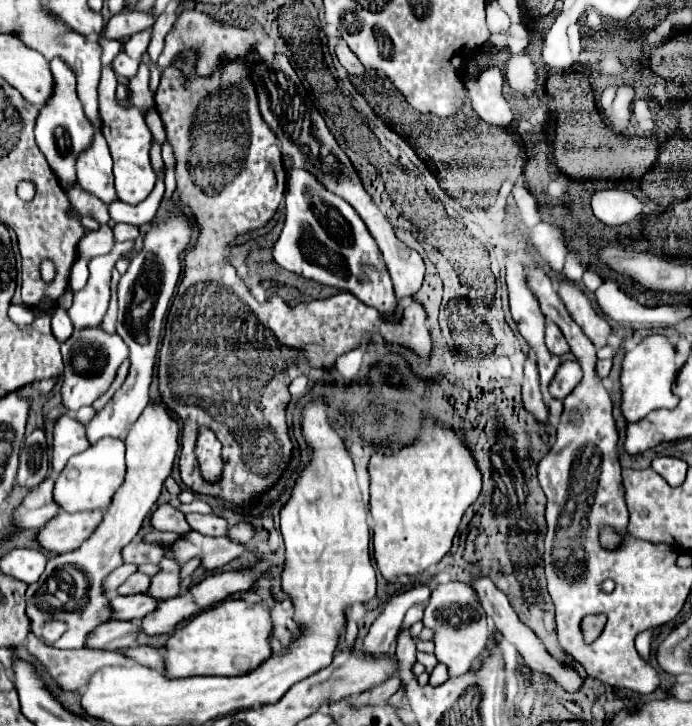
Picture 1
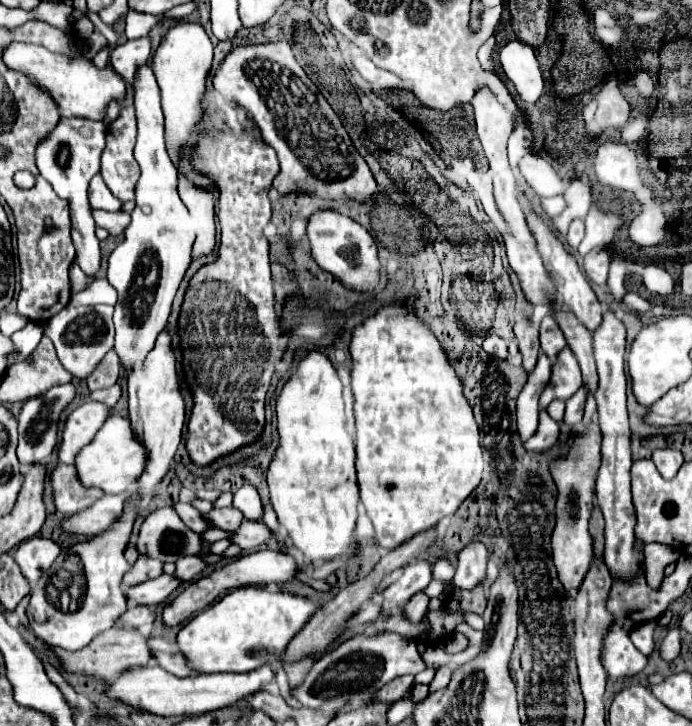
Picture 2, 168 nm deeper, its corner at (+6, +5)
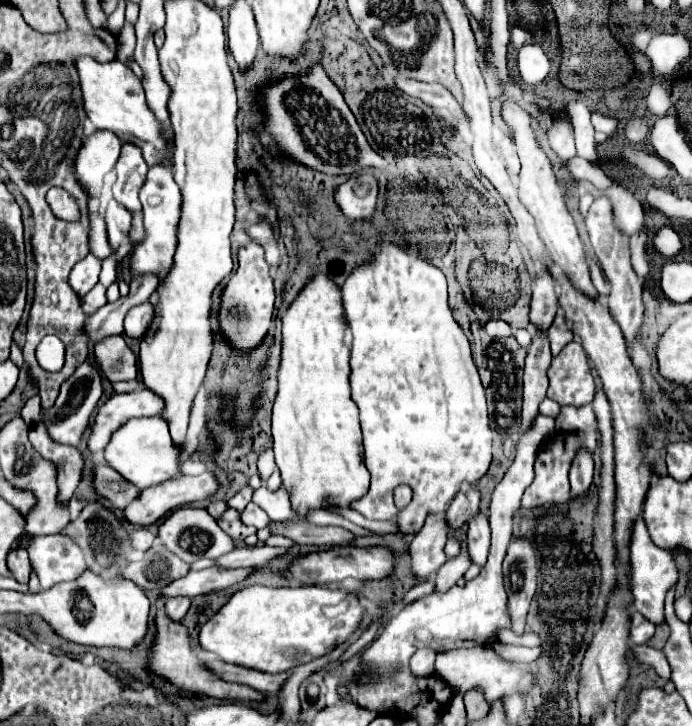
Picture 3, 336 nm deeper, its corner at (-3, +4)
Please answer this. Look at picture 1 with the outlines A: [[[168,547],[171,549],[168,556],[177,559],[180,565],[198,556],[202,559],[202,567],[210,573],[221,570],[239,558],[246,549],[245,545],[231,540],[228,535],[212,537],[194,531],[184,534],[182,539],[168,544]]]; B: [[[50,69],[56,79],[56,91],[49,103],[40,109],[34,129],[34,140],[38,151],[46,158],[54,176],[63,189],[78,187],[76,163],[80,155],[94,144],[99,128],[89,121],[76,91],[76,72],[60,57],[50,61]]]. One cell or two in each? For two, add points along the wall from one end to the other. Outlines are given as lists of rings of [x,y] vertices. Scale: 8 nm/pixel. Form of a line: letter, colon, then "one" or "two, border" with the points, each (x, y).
A: one
B: one

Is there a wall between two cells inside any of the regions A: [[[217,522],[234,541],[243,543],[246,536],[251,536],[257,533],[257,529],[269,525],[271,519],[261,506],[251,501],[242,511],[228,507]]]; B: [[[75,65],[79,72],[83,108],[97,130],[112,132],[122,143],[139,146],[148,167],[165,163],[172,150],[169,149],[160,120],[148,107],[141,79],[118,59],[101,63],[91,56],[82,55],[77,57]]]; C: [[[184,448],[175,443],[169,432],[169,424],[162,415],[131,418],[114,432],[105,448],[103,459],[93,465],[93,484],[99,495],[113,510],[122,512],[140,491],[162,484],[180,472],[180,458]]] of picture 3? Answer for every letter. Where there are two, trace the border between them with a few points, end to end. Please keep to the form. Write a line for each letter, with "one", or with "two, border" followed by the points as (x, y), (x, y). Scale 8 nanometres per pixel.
A: two, border (241, 511), (240, 519), (256, 529)
B: one
C: two, border (102, 459), (126, 480), (135, 484), (141, 490)

